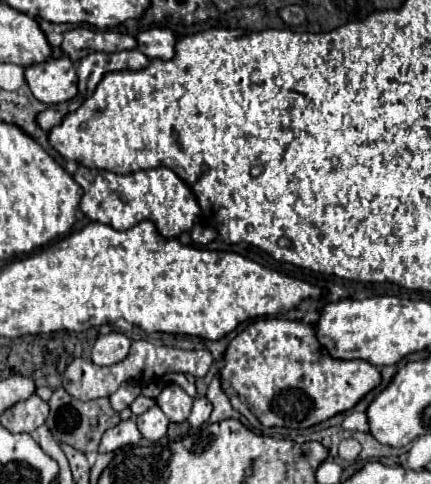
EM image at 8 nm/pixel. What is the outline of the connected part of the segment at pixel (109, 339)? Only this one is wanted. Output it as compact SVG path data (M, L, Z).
M109 332L109 334L97 338L97 342L91 350L91 360L97 366L113 366L127 356L129 346L131 346L131 340L125 334Z

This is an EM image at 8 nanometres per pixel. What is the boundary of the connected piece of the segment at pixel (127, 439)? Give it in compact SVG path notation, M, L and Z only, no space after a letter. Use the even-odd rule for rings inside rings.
M121 420L117 426L109 428L103 438L101 438L101 444L99 444L99 452L105 454L105 452L113 452L121 446L127 446L127 444L137 444L141 440L141 432L137 430L137 424L133 420Z

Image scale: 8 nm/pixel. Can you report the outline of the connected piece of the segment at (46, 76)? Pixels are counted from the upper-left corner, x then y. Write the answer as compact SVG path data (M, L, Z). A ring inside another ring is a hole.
M67 56L27 66L25 80L33 96L45 104L67 102L77 94L75 64Z

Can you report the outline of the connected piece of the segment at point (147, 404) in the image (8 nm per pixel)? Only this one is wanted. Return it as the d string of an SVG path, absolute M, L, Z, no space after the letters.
M137 396L135 398L135 402L131 404L131 412L133 412L133 416L137 416L137 414L143 414L145 410L149 410L151 406L155 404L155 398L147 398L147 396Z

